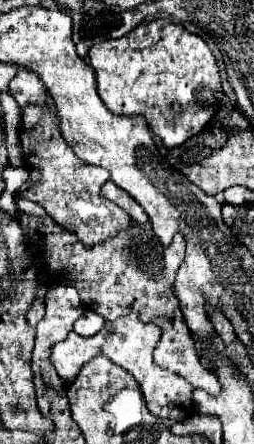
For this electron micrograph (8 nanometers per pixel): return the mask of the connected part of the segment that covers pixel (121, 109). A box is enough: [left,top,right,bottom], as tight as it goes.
[88,20,224,148]

